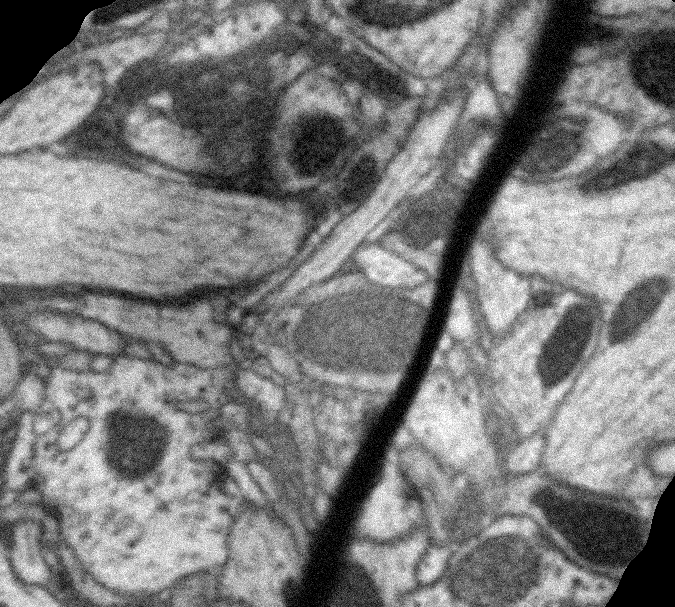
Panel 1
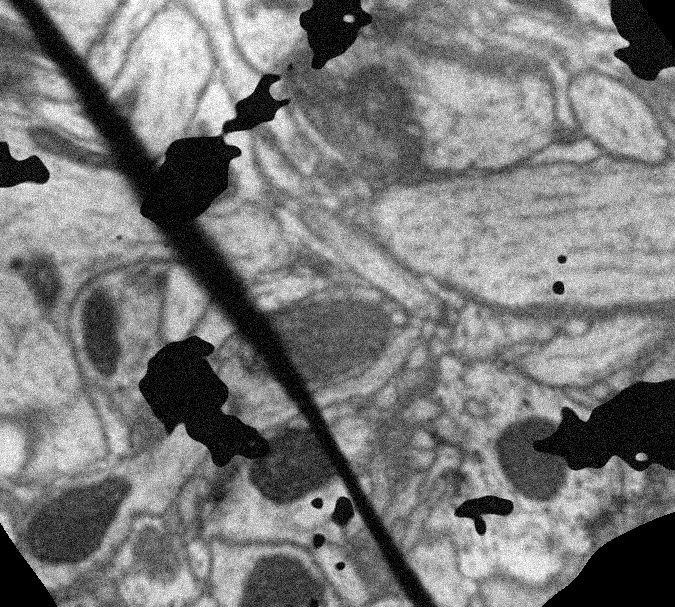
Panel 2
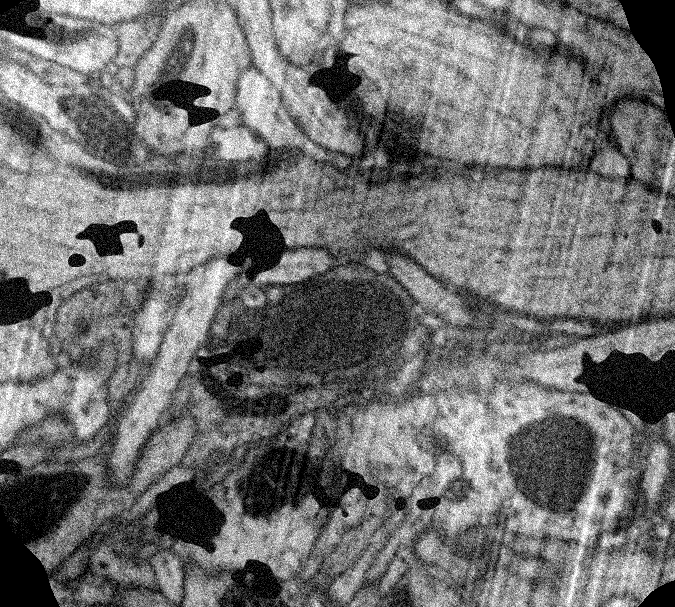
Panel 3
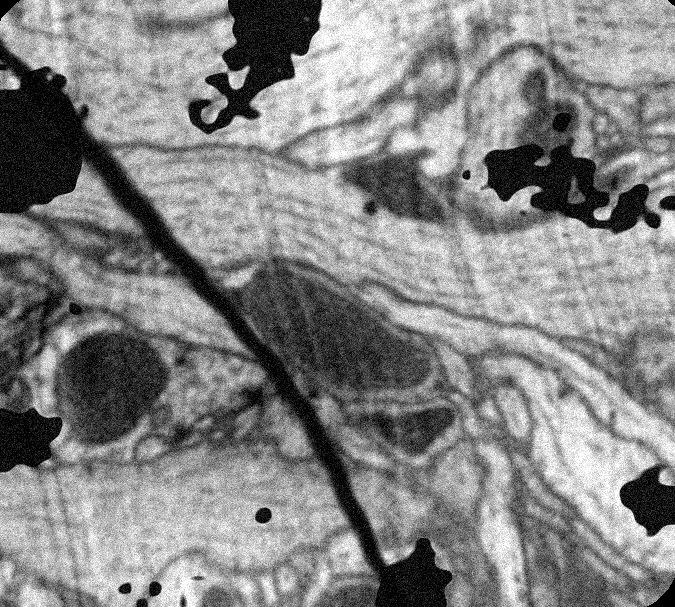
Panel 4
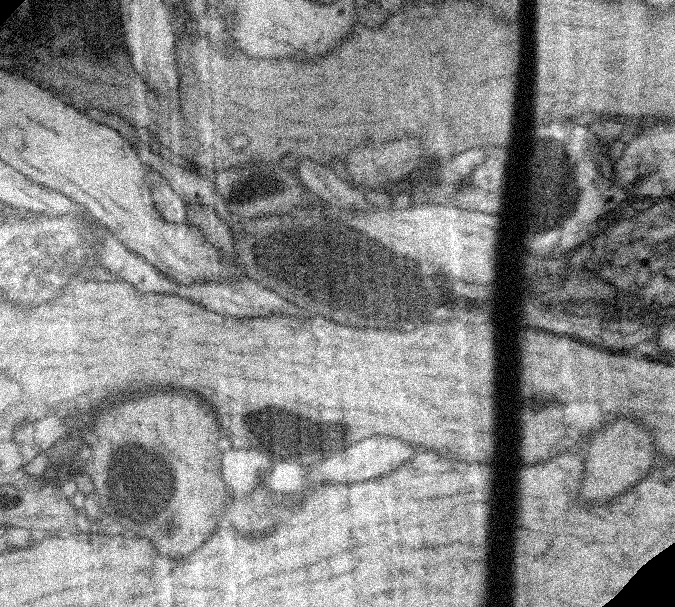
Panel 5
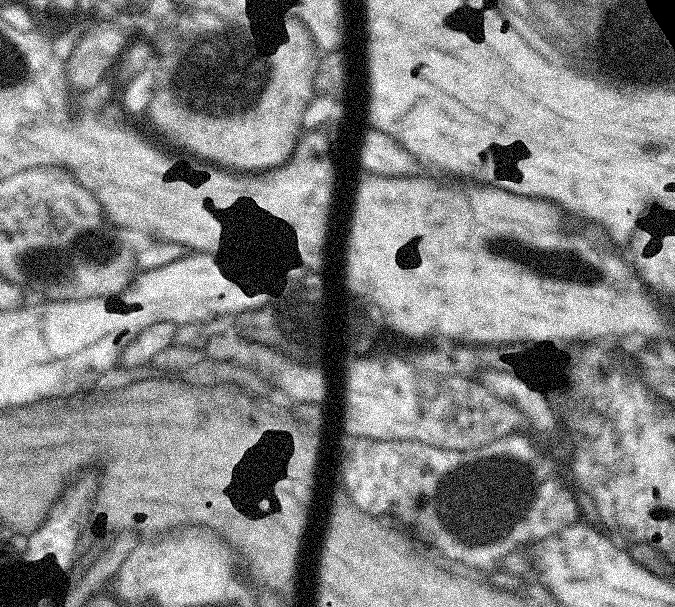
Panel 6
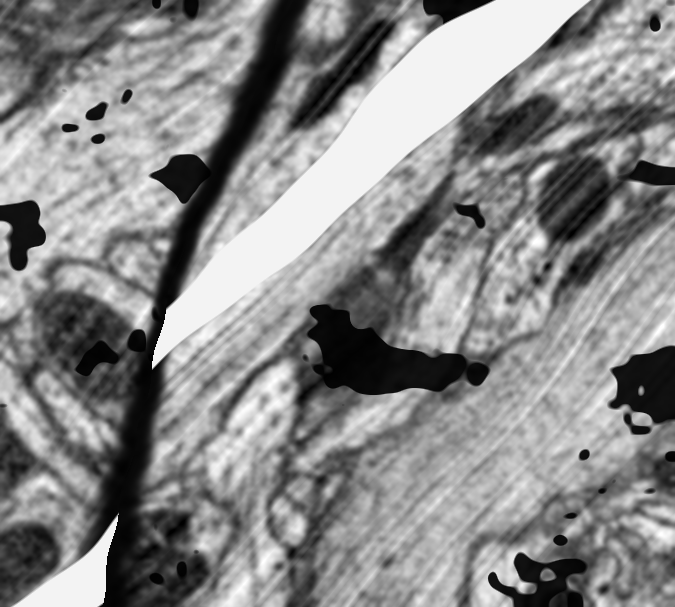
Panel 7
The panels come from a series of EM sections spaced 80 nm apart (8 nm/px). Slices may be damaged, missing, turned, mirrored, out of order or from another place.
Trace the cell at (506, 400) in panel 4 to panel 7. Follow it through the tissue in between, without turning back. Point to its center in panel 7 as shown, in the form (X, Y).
(291, 524)

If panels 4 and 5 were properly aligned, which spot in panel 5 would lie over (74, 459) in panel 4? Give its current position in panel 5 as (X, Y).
(568, 118)

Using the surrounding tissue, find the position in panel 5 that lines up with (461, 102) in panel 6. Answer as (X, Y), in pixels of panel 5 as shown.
(448, 525)

